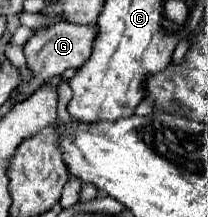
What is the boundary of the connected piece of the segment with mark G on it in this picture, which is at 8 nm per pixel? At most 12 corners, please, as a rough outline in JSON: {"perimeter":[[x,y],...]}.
{"perimeter":[[56,23],[24,45],[32,83],[16,101],[92,55],[96,27]]}

